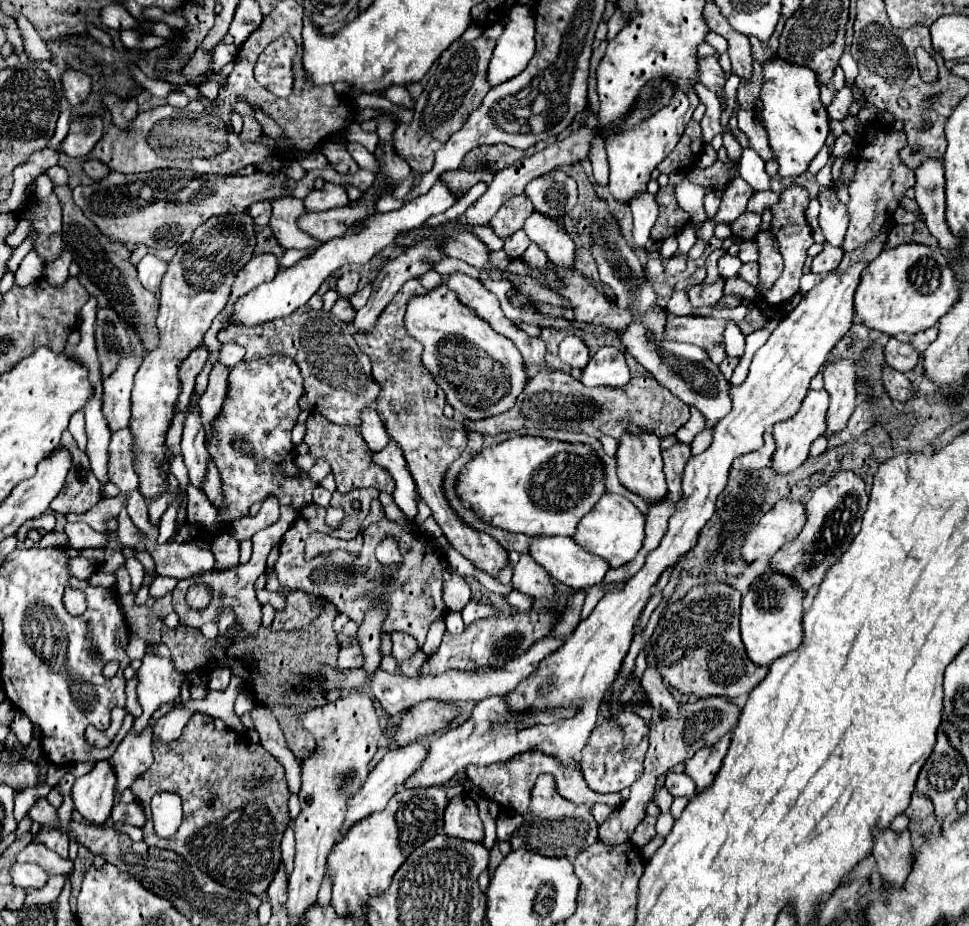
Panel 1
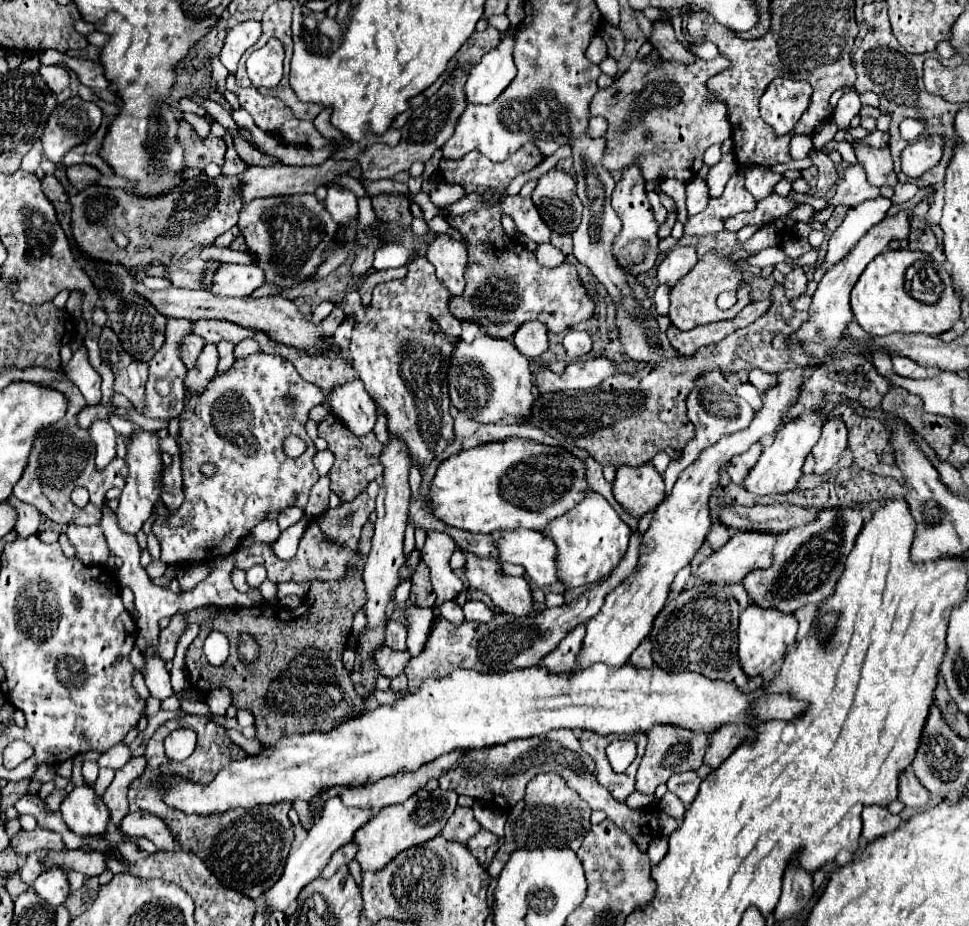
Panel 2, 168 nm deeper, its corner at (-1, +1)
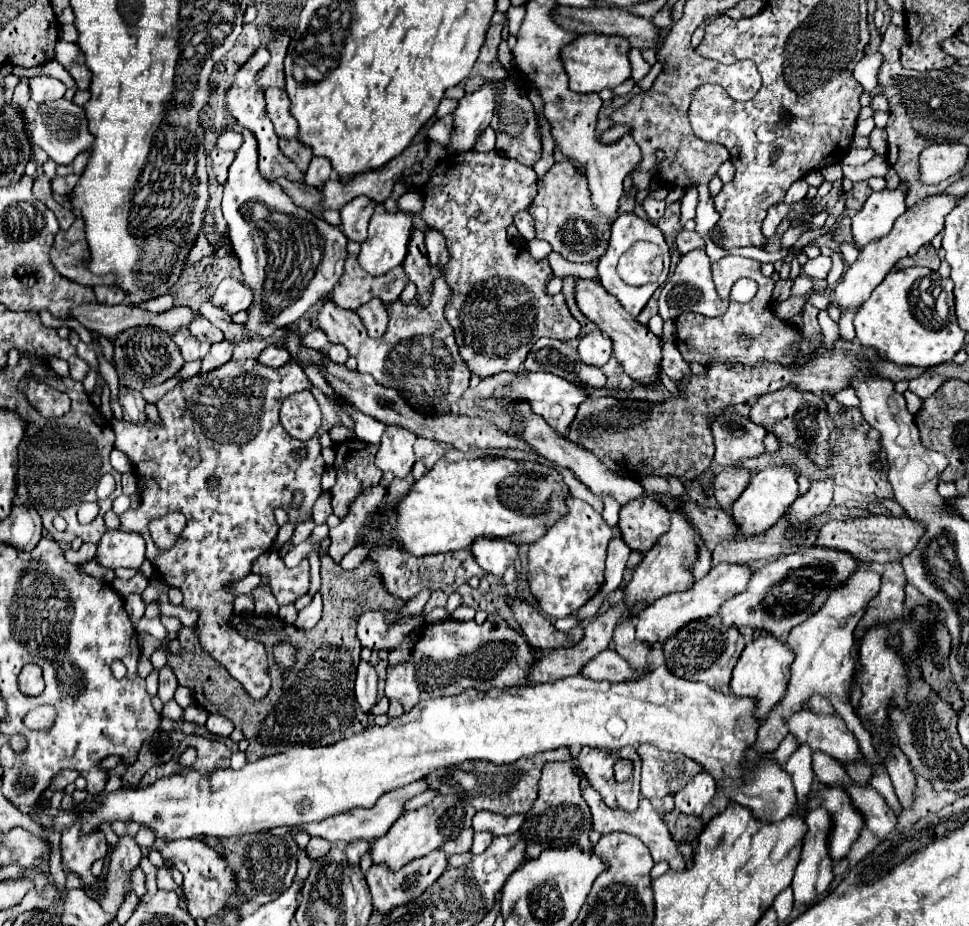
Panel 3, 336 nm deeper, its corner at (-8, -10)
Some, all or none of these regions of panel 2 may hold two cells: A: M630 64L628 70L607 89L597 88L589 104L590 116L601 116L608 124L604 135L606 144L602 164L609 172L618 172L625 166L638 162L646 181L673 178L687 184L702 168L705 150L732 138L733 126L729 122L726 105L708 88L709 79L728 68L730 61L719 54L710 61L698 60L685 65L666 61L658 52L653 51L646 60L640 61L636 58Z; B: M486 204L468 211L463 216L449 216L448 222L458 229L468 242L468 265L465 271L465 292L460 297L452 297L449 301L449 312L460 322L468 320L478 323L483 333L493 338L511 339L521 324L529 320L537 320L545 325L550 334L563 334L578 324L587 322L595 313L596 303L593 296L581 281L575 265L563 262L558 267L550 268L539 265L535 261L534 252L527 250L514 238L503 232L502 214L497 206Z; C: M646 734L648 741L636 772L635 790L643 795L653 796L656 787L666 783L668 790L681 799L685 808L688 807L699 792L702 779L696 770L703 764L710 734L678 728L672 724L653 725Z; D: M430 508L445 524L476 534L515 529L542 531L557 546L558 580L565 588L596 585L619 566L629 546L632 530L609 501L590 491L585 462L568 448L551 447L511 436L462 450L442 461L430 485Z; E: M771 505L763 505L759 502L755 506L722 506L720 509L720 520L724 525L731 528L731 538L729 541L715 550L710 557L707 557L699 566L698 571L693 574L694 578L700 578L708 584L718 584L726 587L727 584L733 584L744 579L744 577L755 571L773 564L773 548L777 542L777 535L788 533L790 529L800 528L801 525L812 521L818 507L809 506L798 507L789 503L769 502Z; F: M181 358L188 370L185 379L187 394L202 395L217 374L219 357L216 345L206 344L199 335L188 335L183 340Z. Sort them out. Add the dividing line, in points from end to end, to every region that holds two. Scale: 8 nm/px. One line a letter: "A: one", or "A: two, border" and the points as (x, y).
A: one
B: one
C: two, border (695, 770), (689, 769), (677, 772), (666, 782)
D: two, border (589, 489), (575, 506), (551, 520), (543, 531)
E: two, border (733, 531), (745, 529), (773, 532), (776, 535)
F: two, border (205, 343), (196, 358), (196, 362), (188, 370)

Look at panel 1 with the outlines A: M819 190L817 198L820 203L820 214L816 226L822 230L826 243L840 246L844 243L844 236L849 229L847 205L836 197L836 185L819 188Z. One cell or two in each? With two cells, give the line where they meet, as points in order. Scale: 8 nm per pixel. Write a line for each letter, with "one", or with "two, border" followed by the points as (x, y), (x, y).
A: one

